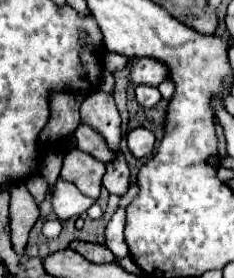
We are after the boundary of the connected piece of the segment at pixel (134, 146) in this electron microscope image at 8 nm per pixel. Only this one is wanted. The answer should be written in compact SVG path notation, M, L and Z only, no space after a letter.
M135 128L127 134L127 146L131 154L137 158L149 156L153 150L153 144L155 144L155 136L147 128Z

